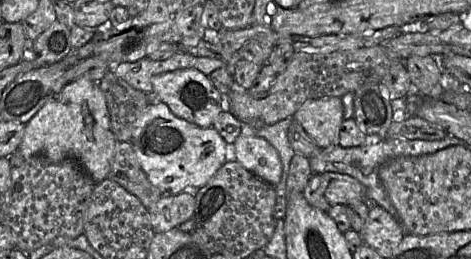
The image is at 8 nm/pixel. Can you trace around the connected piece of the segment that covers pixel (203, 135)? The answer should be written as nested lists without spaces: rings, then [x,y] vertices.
[[[164,103],[150,104],[133,125],[131,144],[148,180],[164,194],[194,192],[230,159],[230,146],[214,128],[201,128],[175,116]]]

